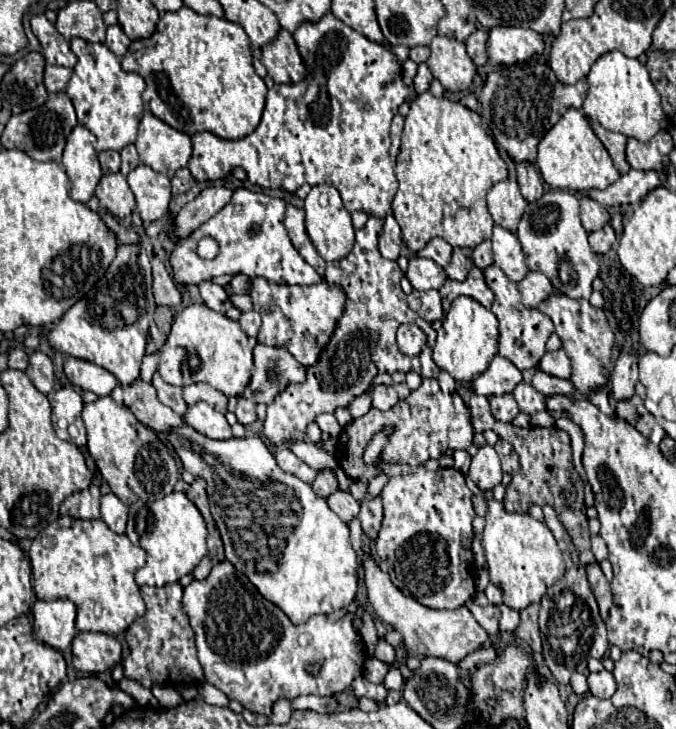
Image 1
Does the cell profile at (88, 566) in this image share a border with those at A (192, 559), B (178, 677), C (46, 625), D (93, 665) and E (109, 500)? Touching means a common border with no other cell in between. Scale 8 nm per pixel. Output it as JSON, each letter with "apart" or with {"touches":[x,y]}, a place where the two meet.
{"A":{"touches":[141,567]},"B":{"touches":[143,613]},"C":{"touches":[71,602]},"D":{"touches":[97,631]},"E":{"touches":[110,528]}}

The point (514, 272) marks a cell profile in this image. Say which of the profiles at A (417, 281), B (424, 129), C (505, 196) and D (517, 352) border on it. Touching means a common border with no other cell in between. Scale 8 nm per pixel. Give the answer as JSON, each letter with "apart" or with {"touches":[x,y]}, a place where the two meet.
{"A":"apart","B":{"touches":[492,231]},"C":{"touches":[505,228]},"D":{"touches":[505,274]}}

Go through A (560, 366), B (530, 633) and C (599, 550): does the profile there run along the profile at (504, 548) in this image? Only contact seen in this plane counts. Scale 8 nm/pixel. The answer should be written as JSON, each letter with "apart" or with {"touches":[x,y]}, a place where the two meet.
{"A":"apart","B":{"touches":[529,604]},"C":"apart"}

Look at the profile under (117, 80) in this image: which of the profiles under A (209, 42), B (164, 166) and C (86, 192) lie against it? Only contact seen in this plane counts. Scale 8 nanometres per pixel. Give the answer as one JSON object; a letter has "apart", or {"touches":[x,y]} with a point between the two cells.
{"A":{"touches":[139,76]},"B":{"touches":[138,126]},"C":{"touches":[86,128]}}

